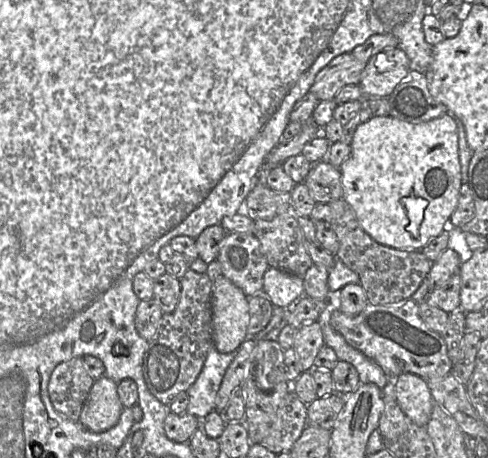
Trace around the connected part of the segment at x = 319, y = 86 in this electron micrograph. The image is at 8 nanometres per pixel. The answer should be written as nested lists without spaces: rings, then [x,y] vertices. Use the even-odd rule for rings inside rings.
[[[351,53],[335,57],[318,72],[310,93],[319,101],[333,100],[342,87],[359,85],[366,63],[356,59]]]

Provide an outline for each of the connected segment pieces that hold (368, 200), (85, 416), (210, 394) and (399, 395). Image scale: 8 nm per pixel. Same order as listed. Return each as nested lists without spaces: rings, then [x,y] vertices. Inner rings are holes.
[[[448,114],[423,123],[408,123],[391,116],[372,116],[355,130],[351,140],[351,152],[339,167],[343,199],[354,209],[362,229],[376,242],[404,251],[422,249],[427,243],[445,229],[445,223],[450,220],[455,211],[461,187],[461,167],[459,162],[458,128],[455,120]]]
[[[101,376],[94,381],[88,397],[82,407],[79,422],[86,429],[100,433],[114,427],[121,415],[123,406],[117,394],[117,383],[106,376]]]
[[[215,346],[209,350],[201,372],[187,390],[189,402],[186,412],[203,420],[215,409],[215,400],[225,372],[236,351],[220,353]]]
[[[405,372],[394,379],[396,401],[416,425],[426,427],[434,407],[430,389],[420,376]]]

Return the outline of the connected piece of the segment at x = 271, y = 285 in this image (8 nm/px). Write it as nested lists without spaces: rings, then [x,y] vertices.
[[[269,267],[263,276],[263,291],[273,305],[287,308],[305,295],[303,277]]]

